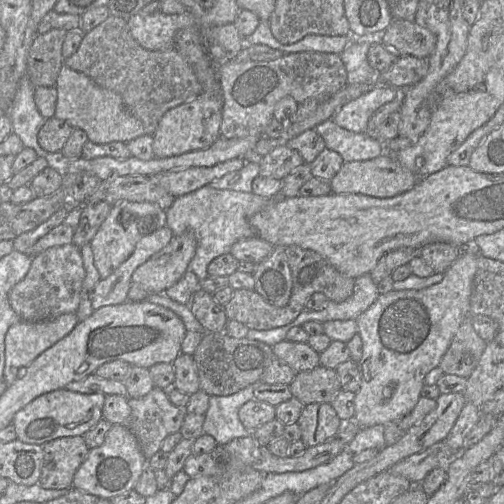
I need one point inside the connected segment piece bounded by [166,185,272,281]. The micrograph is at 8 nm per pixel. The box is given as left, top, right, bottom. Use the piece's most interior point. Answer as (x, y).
(218, 218)

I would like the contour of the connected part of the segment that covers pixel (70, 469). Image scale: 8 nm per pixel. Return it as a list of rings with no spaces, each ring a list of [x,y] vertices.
[[[62,436],[43,447],[39,484],[47,489],[70,489],[75,472],[87,457],[90,448],[83,436]]]

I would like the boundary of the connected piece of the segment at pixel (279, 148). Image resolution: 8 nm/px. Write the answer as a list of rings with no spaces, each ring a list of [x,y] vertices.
[[[279,143],[270,153],[263,156],[259,175],[284,179],[304,163],[304,159],[297,150],[289,148],[286,143]]]

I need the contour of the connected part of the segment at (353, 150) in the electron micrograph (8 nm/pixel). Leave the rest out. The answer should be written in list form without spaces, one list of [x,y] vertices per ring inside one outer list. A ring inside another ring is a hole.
[[[333,119],[318,124],[314,129],[324,139],[326,148],[338,152],[344,162],[371,160],[386,151],[380,139],[344,129]]]

